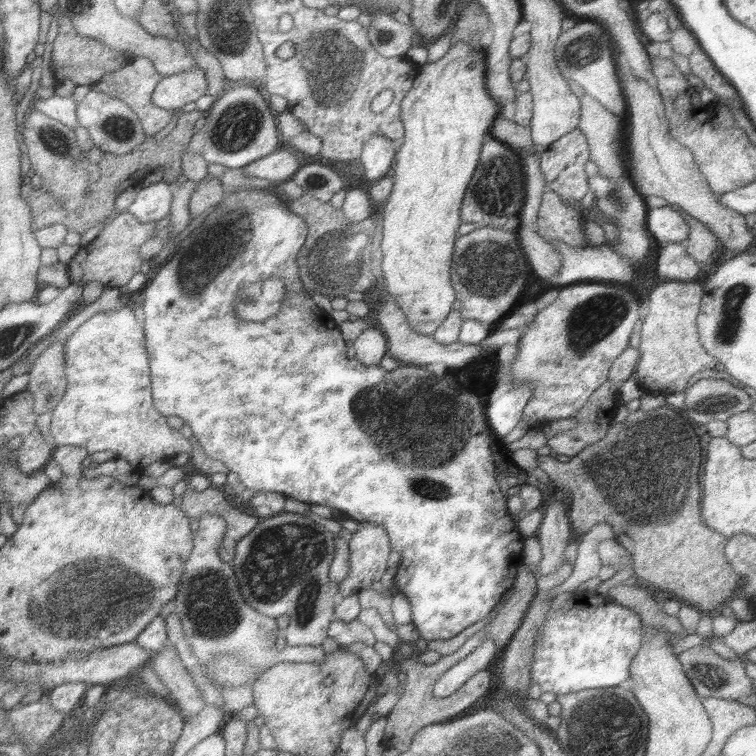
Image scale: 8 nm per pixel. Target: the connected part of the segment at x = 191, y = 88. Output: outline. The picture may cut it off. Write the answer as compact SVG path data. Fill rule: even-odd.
M193 66L187 72L163 76L163 80L155 86L151 100L155 106L165 110L181 110L185 104L195 102L207 92L207 78L199 66Z

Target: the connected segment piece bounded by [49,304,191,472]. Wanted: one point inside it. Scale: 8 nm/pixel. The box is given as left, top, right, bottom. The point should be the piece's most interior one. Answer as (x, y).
(107, 407)

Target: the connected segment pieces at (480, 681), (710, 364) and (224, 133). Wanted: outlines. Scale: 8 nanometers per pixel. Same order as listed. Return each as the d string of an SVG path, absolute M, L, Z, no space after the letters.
M521 562L521 566L517 568L517 576L515 576L515 580L513 580L513 594L505 600L505 606L501 608L501 612L495 614L493 622L487 624L485 630L475 632L475 634L469 636L467 642L465 642L461 648L457 648L453 654L441 656L437 662L433 662L433 664L429 664L429 666L421 664L419 660L405 660L405 662L399 662L397 658L393 660L393 666L397 666L399 672L405 674L405 690L403 690L401 698L397 700L397 704L393 706L393 710L391 710L391 712L387 714L387 718L385 718L385 722L387 722L387 724L385 724L385 730L383 730L383 748L385 748L385 750L397 750L399 754L401 754L401 752L407 752L409 746L411 746L413 736L415 736L421 728L425 728L425 726L429 726L429 724L445 724L443 720L449 720L449 718L453 718L453 716L459 718L459 716L457 716L459 712L467 710L471 704L475 704L477 700L481 700L481 696L485 694L485 690L487 690L489 684L491 684L491 674L489 674L487 670L481 670L481 672L473 674L457 692L453 692L453 694L447 696L447 698L433 698L433 696L429 694L429 690L433 690L433 684L441 678L441 674L443 674L445 670L449 670L449 668L455 668L455 664L461 662L461 660L481 642L481 638L483 638L485 634L489 634L489 638L493 638L493 642L495 642L497 648L503 648L503 646L511 640L511 636L515 634L515 630L521 626L521 620L523 620L523 616L525 616L525 612L527 612L527 606L531 604L531 600L533 600L535 594L537 594L535 582L537 582L537 580L535 580L535 576L531 574L531 570Z
M663 282L649 294L649 310L641 326L641 344L639 344L639 362L633 376L639 380L645 392L659 390L661 394L685 392L687 380L701 372L711 370L719 364L699 340L697 316L701 312L701 296L705 294L703 286L697 282Z
M237 84L231 90L223 90L223 94L213 102L213 106L205 112L205 124L199 132L193 134L185 154L199 154L207 164L219 164L225 170L245 168L247 164L275 152L279 144L277 126L271 116L269 98L263 88L249 84Z

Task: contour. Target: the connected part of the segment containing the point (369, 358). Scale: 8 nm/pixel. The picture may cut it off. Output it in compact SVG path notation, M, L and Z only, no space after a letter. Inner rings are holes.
M369 328L365 330L355 342L355 360L359 360L361 364L365 364L367 368L379 366L381 358L387 356L389 352L389 344L387 344L387 336L379 330L379 328Z

